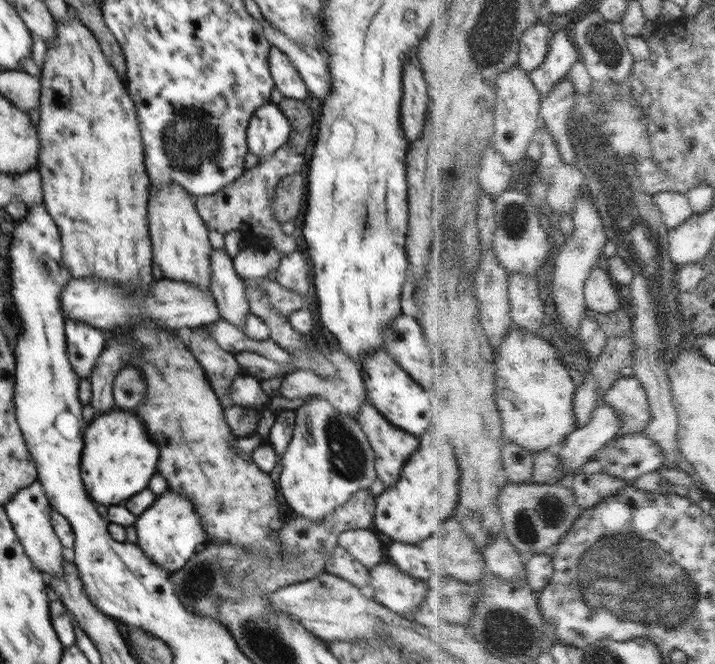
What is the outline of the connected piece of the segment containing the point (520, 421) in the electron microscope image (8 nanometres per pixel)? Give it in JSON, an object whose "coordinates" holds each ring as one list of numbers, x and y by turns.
{"coordinates":[[516,324,511,326,506,342,497,353,499,370,498,401,504,419,505,438,513,440,534,453,552,448,554,444,564,444,580,427,575,411,575,396,579,386,576,386,571,370,562,362,559,348,544,338,540,333,528,332]]}

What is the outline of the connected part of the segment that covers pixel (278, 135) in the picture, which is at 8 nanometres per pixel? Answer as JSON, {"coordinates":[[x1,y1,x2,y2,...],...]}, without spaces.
{"coordinates":[[272,102,261,106,247,126,247,147,259,159,272,156,289,143,291,126,283,112]]}

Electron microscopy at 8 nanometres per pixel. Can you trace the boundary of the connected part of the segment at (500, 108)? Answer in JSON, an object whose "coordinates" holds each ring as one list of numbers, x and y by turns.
{"coordinates":[[520,64,513,66,512,70,500,74,497,91,499,101,496,110,495,147,505,156,508,163,518,164,530,156,529,147,540,135,541,108,544,98,536,88,531,73]]}

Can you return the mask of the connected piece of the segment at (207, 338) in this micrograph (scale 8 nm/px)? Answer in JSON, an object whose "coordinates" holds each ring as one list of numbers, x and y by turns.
{"coordinates":[[194,327,191,329,189,349,203,366,204,373,223,408,234,405,230,396,230,387,234,379,242,373,235,354,224,350,208,329]]}

